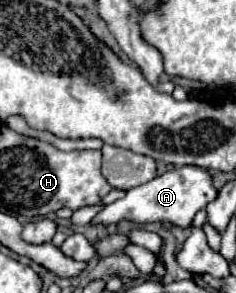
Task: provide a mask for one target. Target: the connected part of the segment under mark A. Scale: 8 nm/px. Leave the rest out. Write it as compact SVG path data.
M182 165L174 167L162 175L156 175L144 185L130 189L122 199L106 205L92 223L120 223L124 219L136 223L152 223L152 221L170 221L180 227L192 225L192 219L198 209L206 207L216 197L216 187L212 183L210 171L196 167L196 165Z

